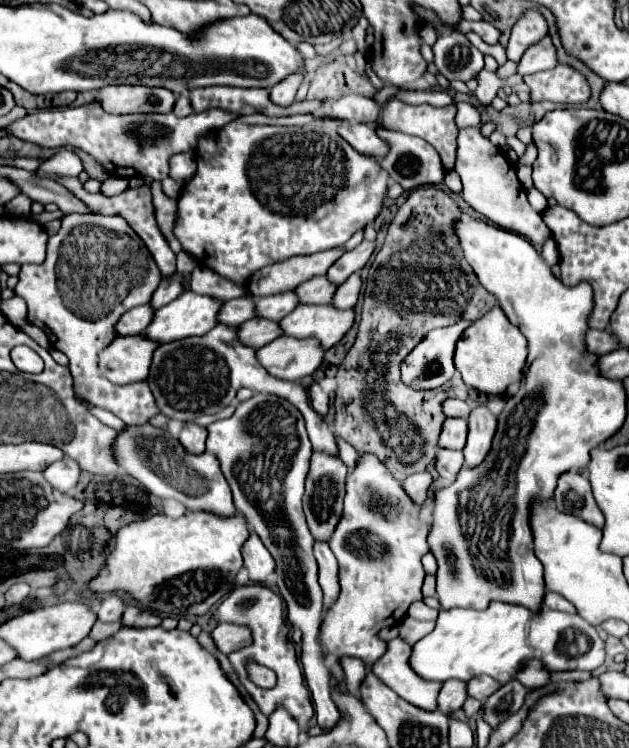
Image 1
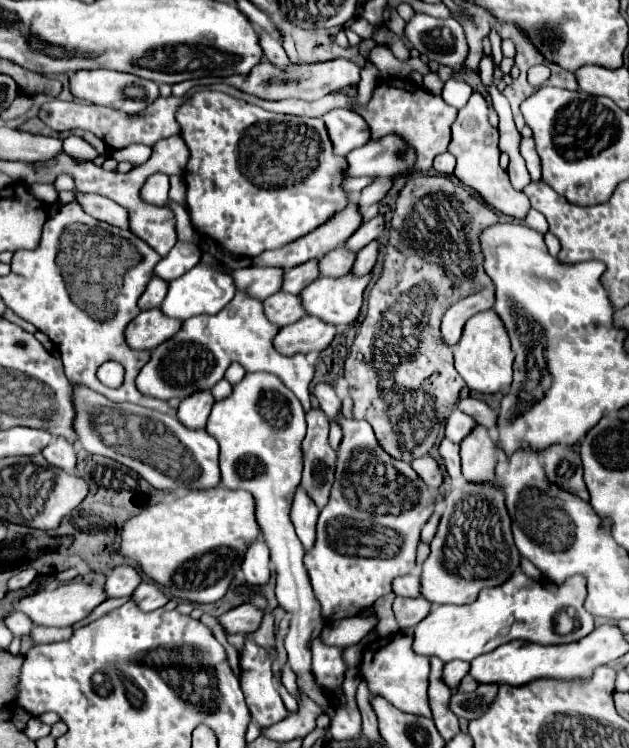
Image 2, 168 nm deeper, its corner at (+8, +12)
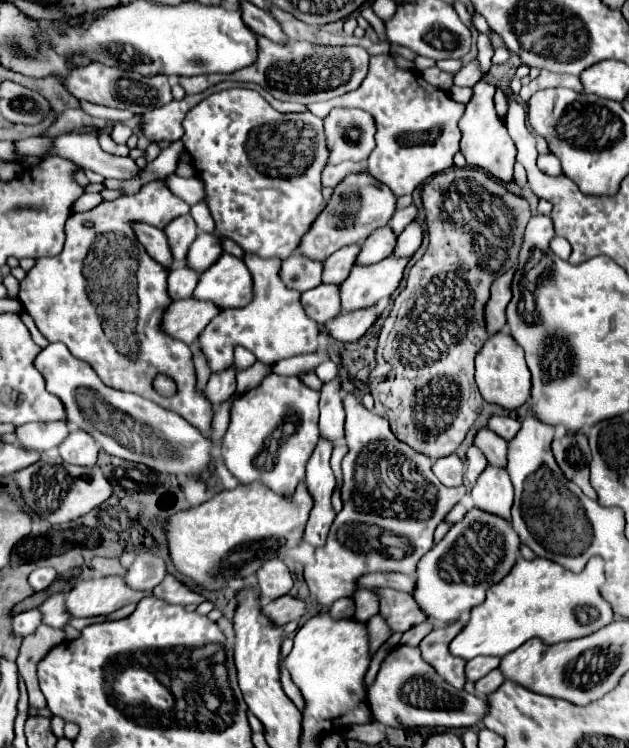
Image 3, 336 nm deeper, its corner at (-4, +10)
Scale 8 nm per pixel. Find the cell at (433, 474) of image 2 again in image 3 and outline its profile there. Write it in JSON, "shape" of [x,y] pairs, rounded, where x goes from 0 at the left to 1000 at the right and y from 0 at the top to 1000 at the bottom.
{"shape":[[[715,607],[709,612],[700,612],[690,618],[687,623],[693,639],[706,647],[706,650],[731,650],[738,644],[738,628],[741,628],[741,620],[731,610],[725,607]]]}

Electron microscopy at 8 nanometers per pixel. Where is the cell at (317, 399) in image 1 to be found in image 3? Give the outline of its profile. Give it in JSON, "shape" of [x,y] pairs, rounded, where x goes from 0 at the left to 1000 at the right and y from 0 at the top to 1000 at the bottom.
{"shape":[[[550,527],[547,545],[553,594],[553,607],[544,615],[547,676],[528,698],[518,730],[502,733],[499,749],[483,757],[493,794],[518,813],[544,797],[560,797],[566,773],[576,767],[658,767],[665,749],[690,730],[693,703],[741,660],[738,650],[709,652],[687,634],[687,615],[636,591],[623,580],[617,561],[582,548],[560,527]]]}

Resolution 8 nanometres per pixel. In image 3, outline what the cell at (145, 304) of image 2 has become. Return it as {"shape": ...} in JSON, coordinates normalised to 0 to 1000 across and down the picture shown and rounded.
{"shape":[[[302,356],[277,358],[267,366],[267,393],[273,396],[273,401],[299,398],[299,396],[305,396],[315,374],[318,374],[318,364],[305,361]]]}

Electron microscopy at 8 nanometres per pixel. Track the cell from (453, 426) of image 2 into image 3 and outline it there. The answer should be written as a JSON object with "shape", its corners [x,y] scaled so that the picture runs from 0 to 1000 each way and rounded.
{"shape":[[[766,572],[754,588],[754,596],[760,596],[779,623],[789,623],[789,626],[804,626],[804,607],[808,607],[808,591],[801,586],[795,586],[792,580],[782,580],[776,572]]]}

